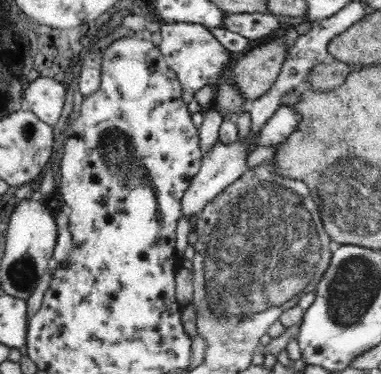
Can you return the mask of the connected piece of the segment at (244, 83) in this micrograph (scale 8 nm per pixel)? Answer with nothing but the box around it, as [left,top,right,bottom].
[232,38,290,102]

